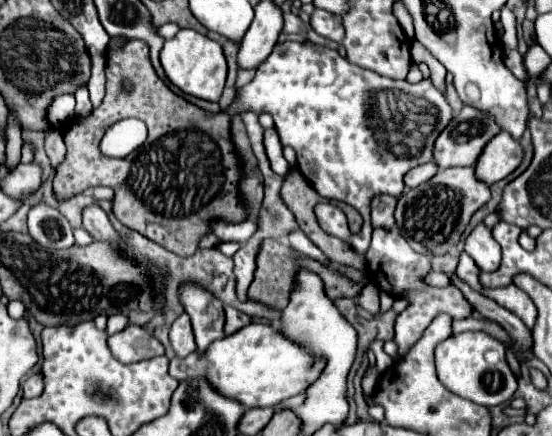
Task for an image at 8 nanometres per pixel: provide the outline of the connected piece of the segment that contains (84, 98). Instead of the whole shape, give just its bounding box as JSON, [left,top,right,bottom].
[74,85,92,117]

